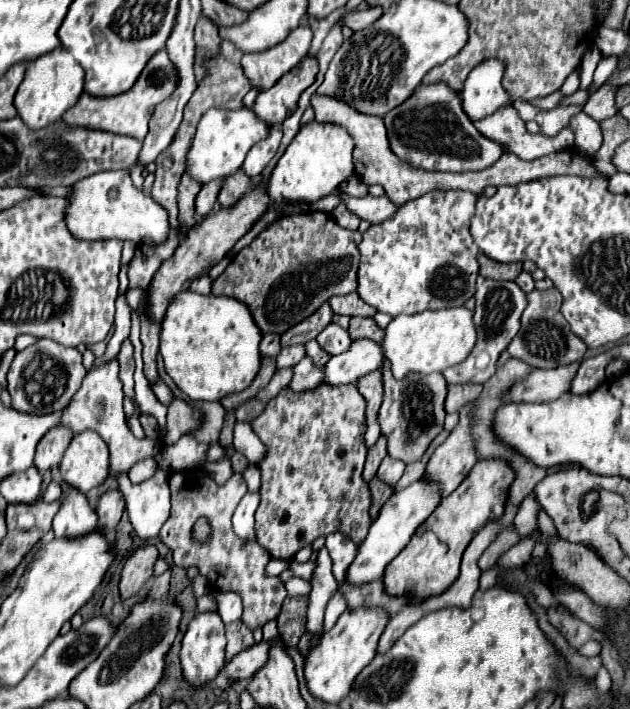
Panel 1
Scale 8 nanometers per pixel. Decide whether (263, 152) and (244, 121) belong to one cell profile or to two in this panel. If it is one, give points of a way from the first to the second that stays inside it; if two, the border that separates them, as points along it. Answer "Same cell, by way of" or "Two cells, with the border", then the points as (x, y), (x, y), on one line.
Two cells, with the border (242, 168), (250, 149), (253, 149), (253, 146), (258, 144), (258, 141), (263, 141), (267, 137), (269, 126)

